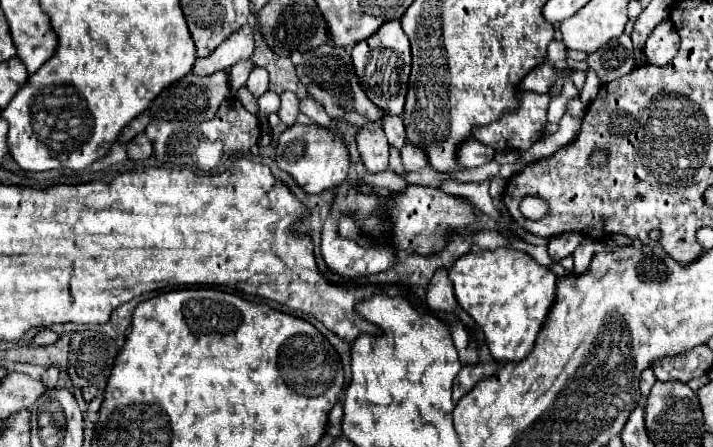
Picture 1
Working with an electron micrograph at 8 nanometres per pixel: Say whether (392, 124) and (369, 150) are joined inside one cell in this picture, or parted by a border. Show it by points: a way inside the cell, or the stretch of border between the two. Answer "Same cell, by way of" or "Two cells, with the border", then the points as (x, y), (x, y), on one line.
Two cells, with the border (380, 123), (380, 126), (384, 129), (385, 135), (387, 136), (388, 142), (390, 143), (391, 147)

